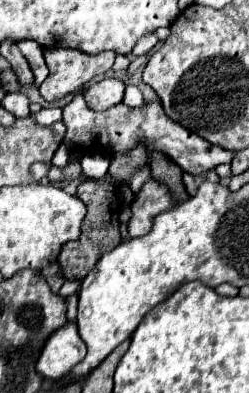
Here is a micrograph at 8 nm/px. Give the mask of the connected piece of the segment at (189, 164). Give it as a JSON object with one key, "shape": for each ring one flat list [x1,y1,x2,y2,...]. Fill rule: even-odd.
{"shape":[[75,94,73,100,63,108,63,124,69,128,69,134,63,142,69,148,101,146,109,156,117,156,117,154,129,154,137,144,143,144,147,152,157,150,169,156,171,160,175,160,179,168,183,168,193,176,205,174,215,166,233,160,233,152,199,138,197,134,179,126,175,120,167,118,161,108,161,102,149,102,139,110,129,110,127,104,119,102,117,106,111,106,105,112,93,112,91,108,87,108,83,94]]}

